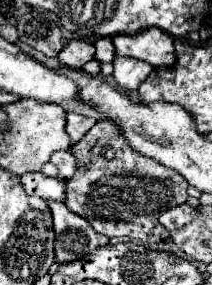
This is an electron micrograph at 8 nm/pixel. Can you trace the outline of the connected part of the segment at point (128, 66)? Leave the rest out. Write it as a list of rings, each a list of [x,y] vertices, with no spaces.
[[[115,58],[115,82],[119,84],[119,88],[131,92],[137,90],[141,86],[141,82],[147,78],[147,74],[153,70],[151,64],[145,64],[141,60],[133,60],[133,58]]]

